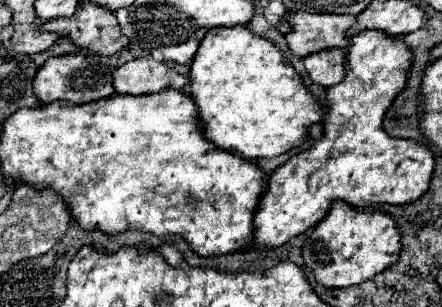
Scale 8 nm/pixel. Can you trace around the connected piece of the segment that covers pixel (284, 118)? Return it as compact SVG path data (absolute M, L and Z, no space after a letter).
M247 25L211 29L199 45L189 75L189 93L199 107L199 117L205 125L207 139L217 147L229 153L237 153L249 161L277 157L291 151L293 147L303 145L309 137L309 127L321 123L325 117L321 105L303 85L299 73L287 63L283 51L271 39L253 33Z

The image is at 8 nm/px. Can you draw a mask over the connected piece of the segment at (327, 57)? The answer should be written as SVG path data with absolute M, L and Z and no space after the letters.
M327 49L327 51L307 55L303 63L309 71L309 77L323 87L333 87L341 83L345 77L345 51L343 49Z

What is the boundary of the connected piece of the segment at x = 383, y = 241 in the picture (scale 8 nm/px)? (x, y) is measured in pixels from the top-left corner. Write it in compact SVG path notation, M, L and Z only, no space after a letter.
M343 201L333 203L329 215L315 227L311 241L311 249L303 249L303 259L315 271L317 281L327 287L351 287L373 279L389 265L395 265L403 249L401 233L391 215L383 211L357 211Z

